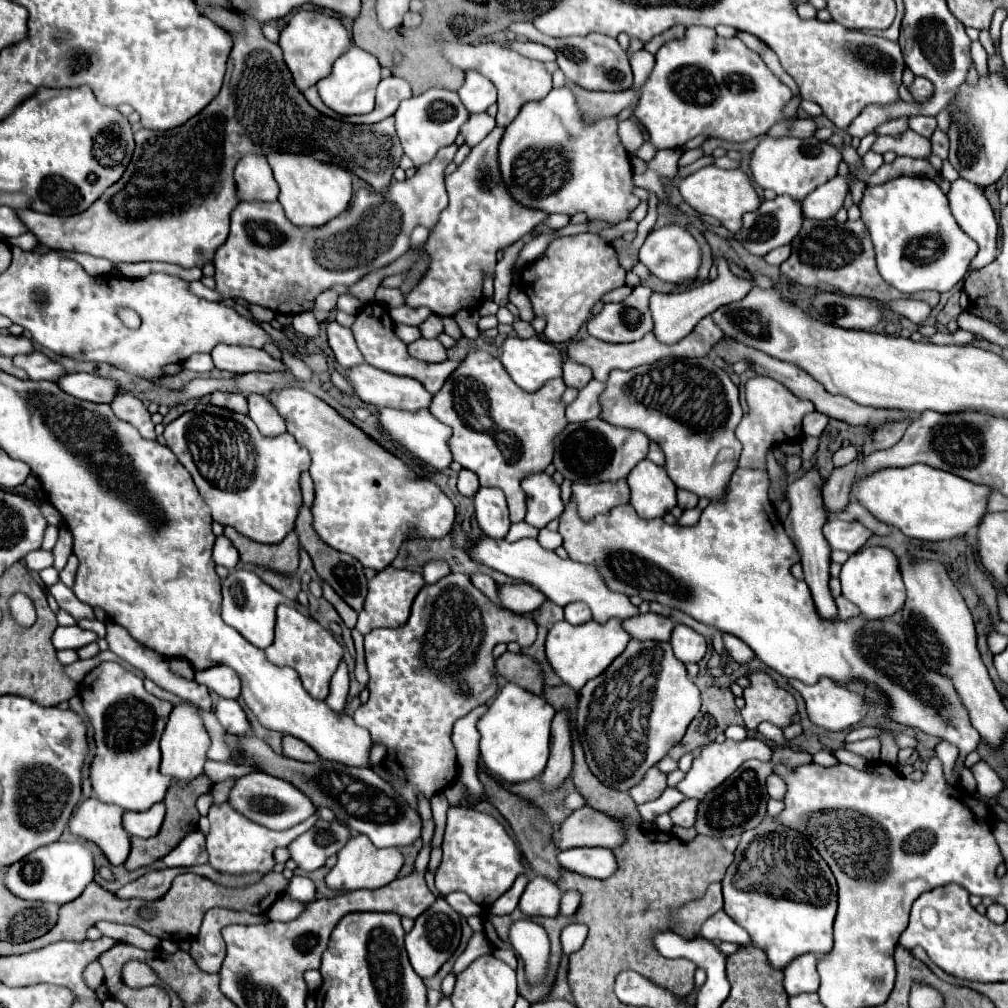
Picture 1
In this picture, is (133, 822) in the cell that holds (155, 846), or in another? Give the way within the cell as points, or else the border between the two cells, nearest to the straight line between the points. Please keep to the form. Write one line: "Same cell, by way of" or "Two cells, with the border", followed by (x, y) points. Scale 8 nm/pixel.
Two cells, with the border (131, 836), (149, 839), (160, 832), (160, 827), (165, 817), (165, 803), (163, 802)

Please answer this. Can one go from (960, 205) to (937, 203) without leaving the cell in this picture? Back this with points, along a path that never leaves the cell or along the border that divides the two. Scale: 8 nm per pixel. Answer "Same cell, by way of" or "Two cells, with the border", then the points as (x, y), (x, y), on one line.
Two cells, with the border (947, 195), (950, 211), (954, 219), (962, 228), (962, 231), (978, 244), (979, 249), (974, 260), (971, 262), (971, 266)

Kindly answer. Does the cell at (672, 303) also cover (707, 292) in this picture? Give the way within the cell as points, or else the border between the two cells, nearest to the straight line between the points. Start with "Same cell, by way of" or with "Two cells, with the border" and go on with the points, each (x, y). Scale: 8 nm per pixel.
Same cell, by way of (690, 304)

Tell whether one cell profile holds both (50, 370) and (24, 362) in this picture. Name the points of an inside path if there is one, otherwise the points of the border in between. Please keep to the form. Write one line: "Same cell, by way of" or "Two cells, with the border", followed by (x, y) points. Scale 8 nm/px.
Same cell, by way of (41, 372)

